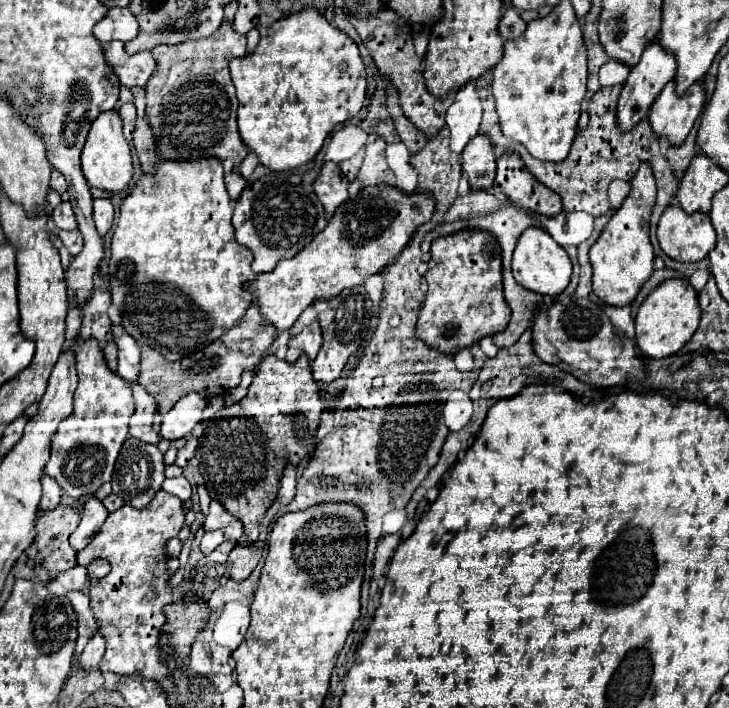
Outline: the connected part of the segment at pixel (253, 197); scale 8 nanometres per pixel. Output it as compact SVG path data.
M309 163L293 171L271 173L275 183L255 181L243 189L233 211L233 227L237 243L245 245L253 253L253 273L273 271L279 259L291 259L297 255L297 251L305 249L319 231L327 227L325 211L309 181L317 177L313 167L315 165Z

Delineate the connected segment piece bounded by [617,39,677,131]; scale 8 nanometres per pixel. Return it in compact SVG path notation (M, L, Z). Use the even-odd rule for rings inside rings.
M657 39L649 41L639 63L631 67L631 73L623 85L623 91L621 91L621 97L617 103L617 121L623 131L635 127L641 119L647 117L649 107L653 105L655 97L661 93L665 83L673 79L673 71L677 71L677 63L673 63L673 55L665 55L665 51L661 51L661 43L657 43Z

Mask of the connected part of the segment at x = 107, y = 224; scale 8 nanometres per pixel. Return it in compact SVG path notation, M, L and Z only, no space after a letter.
M109 199L93 201L93 221L99 235L105 235L113 225L113 205Z

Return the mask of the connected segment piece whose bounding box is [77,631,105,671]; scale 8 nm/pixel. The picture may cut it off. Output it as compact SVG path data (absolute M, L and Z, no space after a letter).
M97 631L97 633L91 637L91 641L87 643L85 651L79 655L79 663L77 663L77 665L79 665L83 671L99 669L99 661L101 661L101 657L103 657L103 653L105 653L105 641L103 641L101 633Z

